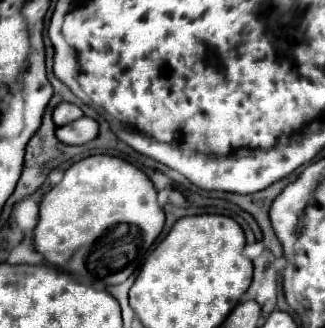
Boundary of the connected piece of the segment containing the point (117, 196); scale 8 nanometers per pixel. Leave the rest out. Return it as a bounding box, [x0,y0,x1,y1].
[34,155,164,289]

